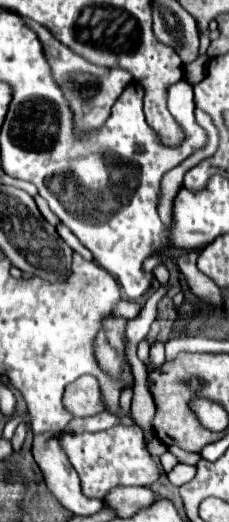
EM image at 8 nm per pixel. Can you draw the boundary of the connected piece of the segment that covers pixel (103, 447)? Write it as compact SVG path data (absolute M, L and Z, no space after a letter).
M135 424L113 426L95 434L61 434L61 446L81 478L83 494L89 498L103 500L115 486L151 486L159 478L157 464L143 444L143 430Z

